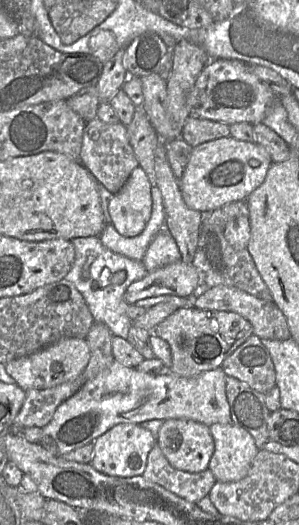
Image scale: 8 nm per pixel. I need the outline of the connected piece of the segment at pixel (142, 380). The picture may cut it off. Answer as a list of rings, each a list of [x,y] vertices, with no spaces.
[[[116,360],[96,377],[85,382],[70,398],[62,402],[50,422],[42,427],[40,444],[54,455],[64,455],[89,443],[120,423],[141,424],[148,420],[189,419],[206,426],[230,424],[232,418],[226,396],[226,374],[222,367],[205,371],[194,377],[182,377],[172,372],[164,375],[150,374],[137,368],[126,367]]]

